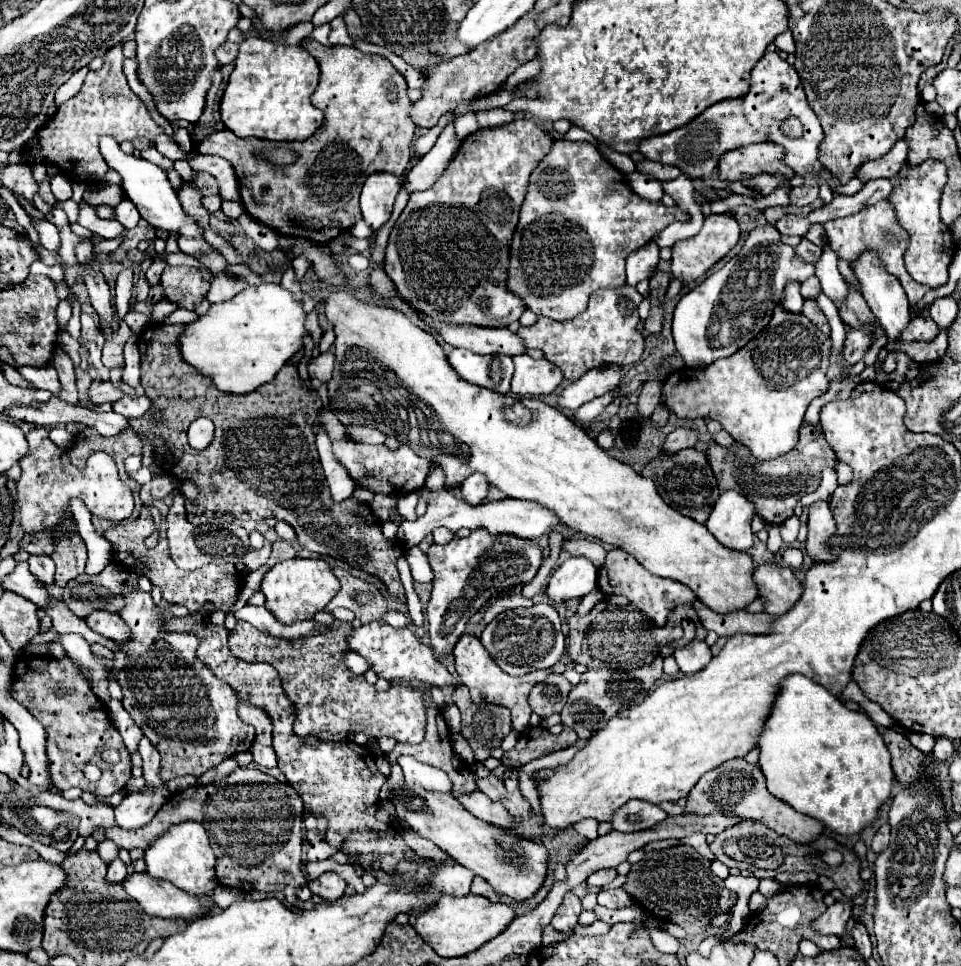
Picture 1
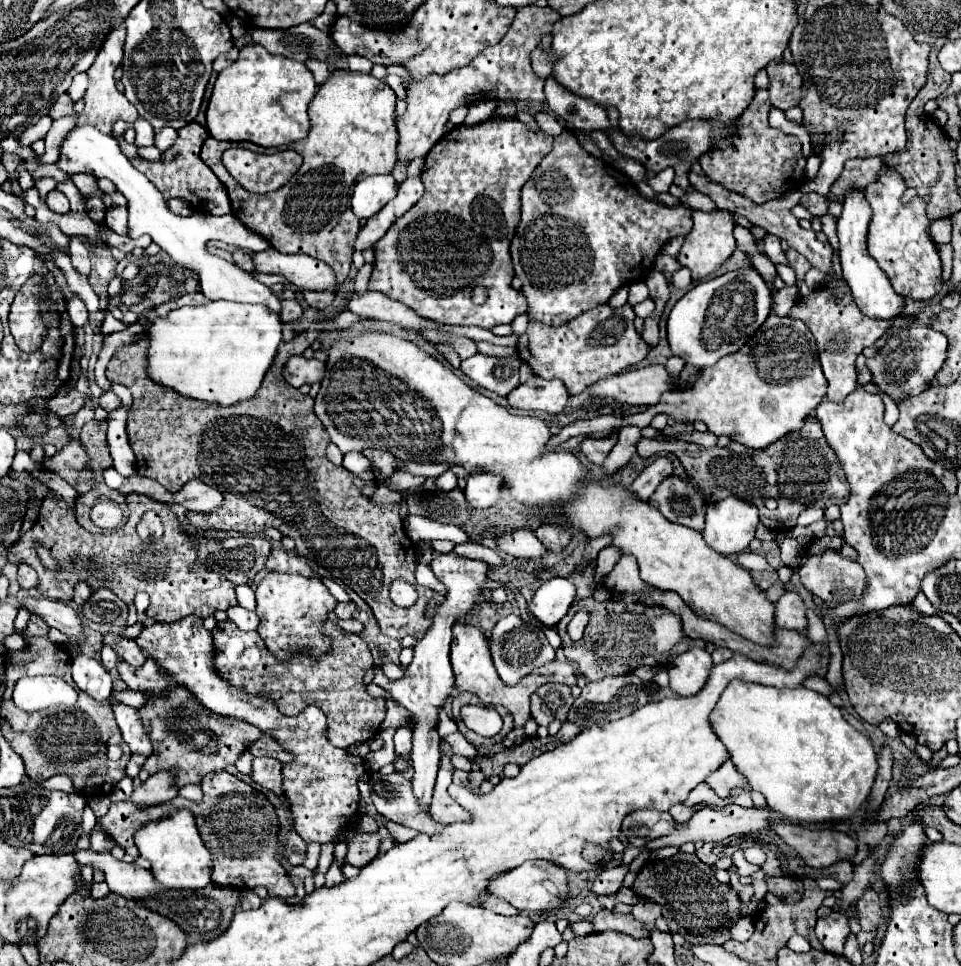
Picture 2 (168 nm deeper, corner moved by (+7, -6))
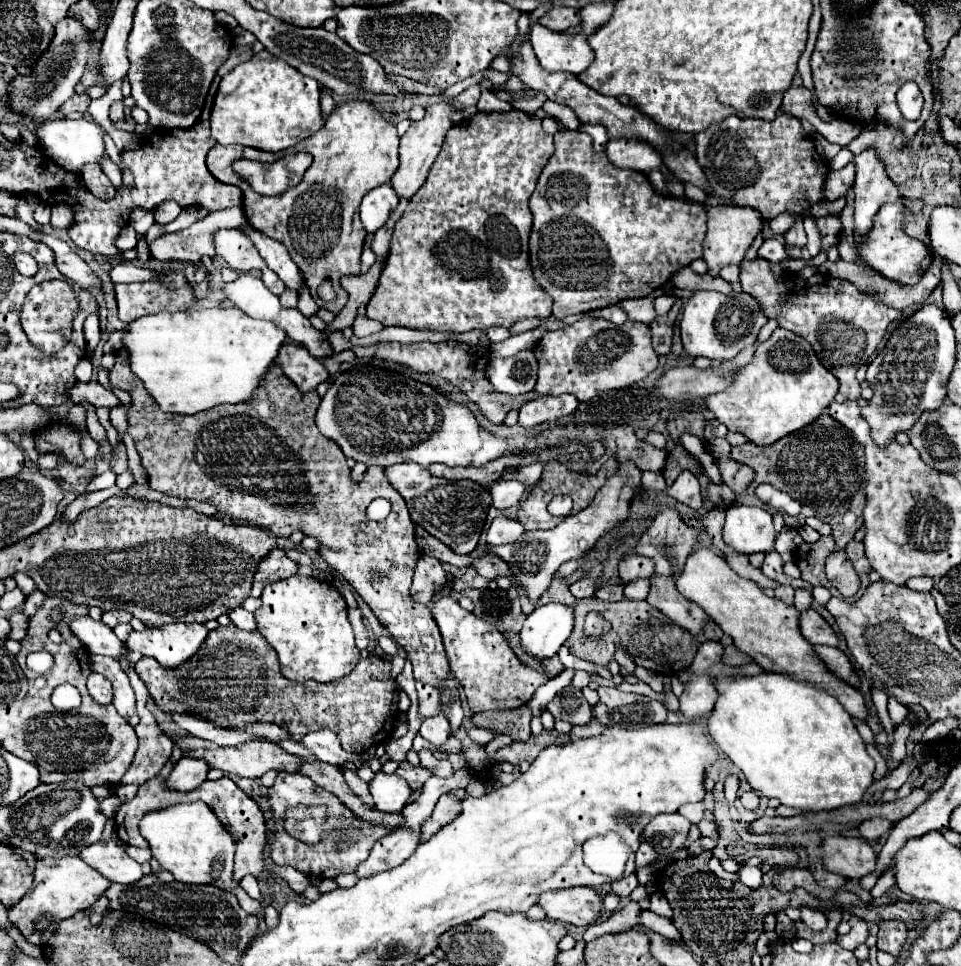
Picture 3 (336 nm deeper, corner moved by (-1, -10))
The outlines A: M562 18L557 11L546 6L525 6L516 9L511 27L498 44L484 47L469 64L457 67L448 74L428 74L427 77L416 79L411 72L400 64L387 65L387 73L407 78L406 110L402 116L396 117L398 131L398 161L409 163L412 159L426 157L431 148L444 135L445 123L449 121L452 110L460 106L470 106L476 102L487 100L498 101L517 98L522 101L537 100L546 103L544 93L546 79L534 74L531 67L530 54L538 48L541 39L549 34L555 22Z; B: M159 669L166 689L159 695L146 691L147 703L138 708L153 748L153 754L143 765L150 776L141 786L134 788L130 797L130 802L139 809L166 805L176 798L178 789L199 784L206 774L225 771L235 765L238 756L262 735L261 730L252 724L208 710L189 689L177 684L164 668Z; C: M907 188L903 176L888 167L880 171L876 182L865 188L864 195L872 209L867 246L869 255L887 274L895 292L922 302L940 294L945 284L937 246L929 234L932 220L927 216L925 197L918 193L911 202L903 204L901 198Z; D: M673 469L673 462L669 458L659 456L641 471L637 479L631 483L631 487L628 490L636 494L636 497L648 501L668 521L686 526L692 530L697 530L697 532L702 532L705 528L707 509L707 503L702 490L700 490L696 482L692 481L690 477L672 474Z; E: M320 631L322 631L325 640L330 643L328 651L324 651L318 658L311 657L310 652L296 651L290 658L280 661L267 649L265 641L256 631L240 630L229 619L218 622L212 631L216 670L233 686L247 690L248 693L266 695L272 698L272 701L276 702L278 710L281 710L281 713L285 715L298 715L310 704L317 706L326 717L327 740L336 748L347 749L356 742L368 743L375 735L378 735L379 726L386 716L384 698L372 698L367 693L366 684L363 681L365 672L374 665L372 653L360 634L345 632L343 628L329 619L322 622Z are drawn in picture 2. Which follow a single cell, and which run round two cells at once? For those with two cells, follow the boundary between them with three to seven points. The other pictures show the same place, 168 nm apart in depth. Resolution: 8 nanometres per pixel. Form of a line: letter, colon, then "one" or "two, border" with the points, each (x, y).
A: one
B: two, border (150, 775), (158, 771), (169, 770), (173, 773), (173, 783), (178, 788)
C: one
D: two, border (671, 474), (667, 475), (656, 486), (648, 500)
E: one

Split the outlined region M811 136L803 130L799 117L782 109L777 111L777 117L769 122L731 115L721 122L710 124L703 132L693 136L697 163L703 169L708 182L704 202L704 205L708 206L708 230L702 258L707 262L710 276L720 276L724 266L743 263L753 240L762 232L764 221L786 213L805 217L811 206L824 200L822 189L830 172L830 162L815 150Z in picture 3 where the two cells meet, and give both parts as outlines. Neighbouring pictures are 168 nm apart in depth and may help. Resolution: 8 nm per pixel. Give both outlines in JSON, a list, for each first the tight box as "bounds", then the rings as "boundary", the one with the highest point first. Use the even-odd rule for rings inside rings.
[{"bounds":[693,109,830,221],"boundary":[[[782,109],[777,111],[777,117],[769,122],[731,115],[721,122],[710,124],[703,132],[693,136],[697,163],[703,169],[708,182],[704,205],[752,208],[763,215],[764,221],[786,213],[805,217],[811,206],[824,200],[823,184],[830,172],[830,162],[815,150],[811,136],[803,130],[799,117]]]},{"bounds":[702,206,763,277],"boundary":[[[715,206],[708,207],[707,234],[704,239],[702,258],[707,262],[708,274],[712,277],[720,276],[724,266],[740,265],[757,234],[762,232],[763,215],[748,207]]]}]

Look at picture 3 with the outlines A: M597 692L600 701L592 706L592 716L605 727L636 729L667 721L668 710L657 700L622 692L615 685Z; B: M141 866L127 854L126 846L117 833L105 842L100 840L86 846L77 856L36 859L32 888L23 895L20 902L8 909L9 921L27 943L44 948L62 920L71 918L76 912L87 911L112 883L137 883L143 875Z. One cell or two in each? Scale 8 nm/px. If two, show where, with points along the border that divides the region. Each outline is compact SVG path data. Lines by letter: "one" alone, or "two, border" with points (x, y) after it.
A: one
B: two, border (77, 855), (95, 868), (112, 882)

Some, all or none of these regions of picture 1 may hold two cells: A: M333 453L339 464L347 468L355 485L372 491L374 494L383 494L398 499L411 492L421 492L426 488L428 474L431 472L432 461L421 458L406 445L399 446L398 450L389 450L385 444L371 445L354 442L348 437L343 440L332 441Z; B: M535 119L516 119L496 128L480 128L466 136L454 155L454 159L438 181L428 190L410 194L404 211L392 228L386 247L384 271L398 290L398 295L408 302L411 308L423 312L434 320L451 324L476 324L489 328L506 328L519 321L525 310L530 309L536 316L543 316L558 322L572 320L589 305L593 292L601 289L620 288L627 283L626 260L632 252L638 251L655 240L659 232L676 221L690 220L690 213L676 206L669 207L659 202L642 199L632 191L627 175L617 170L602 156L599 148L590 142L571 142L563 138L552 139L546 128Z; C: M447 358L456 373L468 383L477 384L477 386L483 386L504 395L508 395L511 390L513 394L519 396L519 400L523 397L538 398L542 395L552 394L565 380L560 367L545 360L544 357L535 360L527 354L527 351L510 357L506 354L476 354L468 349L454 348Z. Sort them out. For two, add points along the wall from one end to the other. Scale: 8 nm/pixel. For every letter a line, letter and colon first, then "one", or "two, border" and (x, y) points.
A: one
B: two, border (555, 140), (549, 152), (529, 176), (509, 246), (506, 286), (527, 308)
C: two, border (512, 357), (514, 373), (510, 380), (511, 389)

